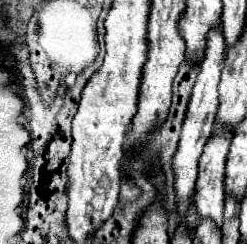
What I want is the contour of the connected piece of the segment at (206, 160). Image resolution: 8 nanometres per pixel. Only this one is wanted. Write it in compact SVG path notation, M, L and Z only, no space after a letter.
M213 131L199 159L199 177L195 205L199 217L211 217L217 225L223 221L223 167L231 145L227 131Z

